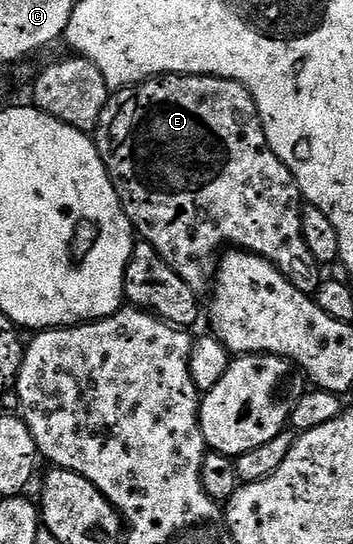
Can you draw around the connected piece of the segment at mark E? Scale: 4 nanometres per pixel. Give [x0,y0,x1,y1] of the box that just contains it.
[95,75,323,296]

